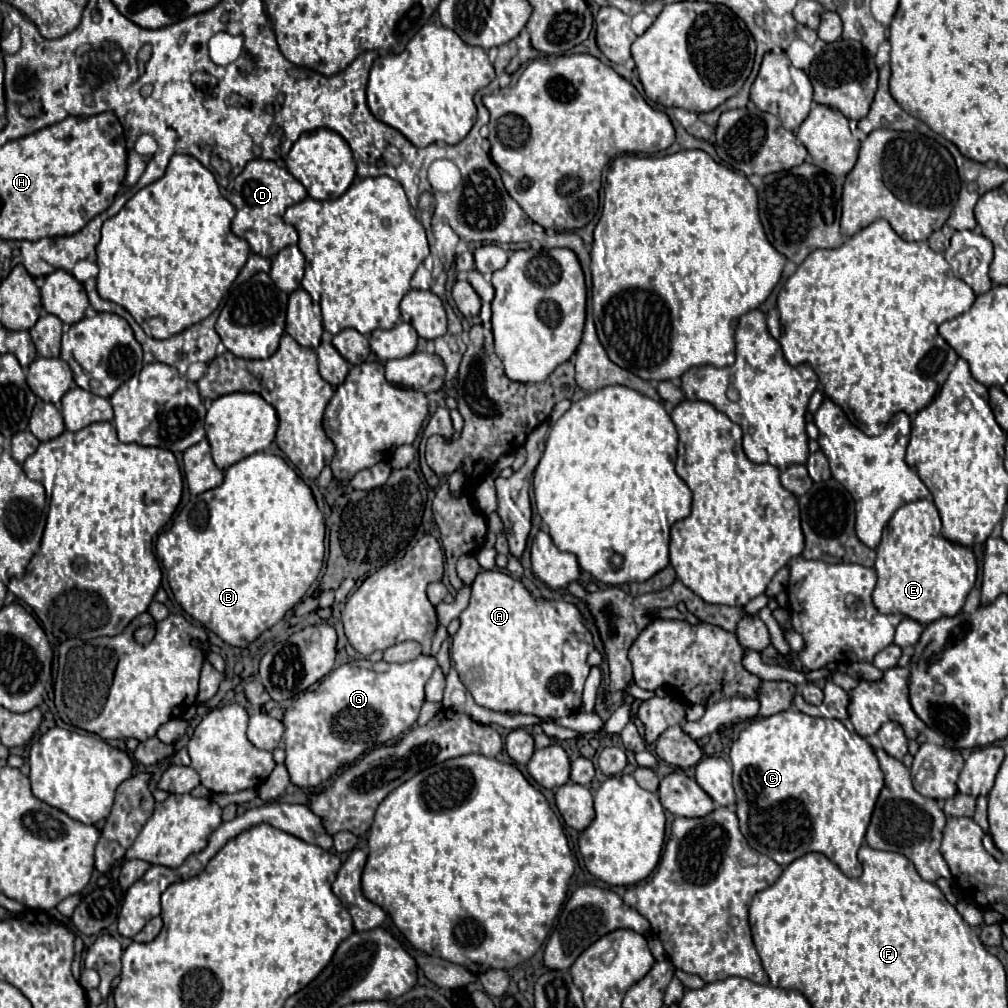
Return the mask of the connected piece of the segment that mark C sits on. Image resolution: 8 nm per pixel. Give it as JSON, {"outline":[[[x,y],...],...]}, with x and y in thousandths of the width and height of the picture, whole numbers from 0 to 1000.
{"outline":[[[778,704],[746,714],[728,734],[724,754],[728,762],[734,825],[750,845],[764,849],[774,859],[782,859],[792,849],[813,845],[839,869],[855,869],[855,857],[851,855],[849,845],[857,837],[867,798],[877,782],[877,768],[859,732],[841,724],[833,714],[806,712],[792,704]]]}

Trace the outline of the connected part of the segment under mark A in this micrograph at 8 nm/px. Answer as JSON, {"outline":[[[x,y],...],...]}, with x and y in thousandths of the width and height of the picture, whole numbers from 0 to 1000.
{"outline":[[[476,565],[468,577],[464,603],[456,609],[456,623],[448,633],[448,659],[474,700],[502,708],[532,708],[536,712],[558,712],[573,706],[579,677],[585,669],[581,657],[587,645],[587,631],[577,619],[569,599],[561,596],[531,594],[516,575],[500,567]]]}

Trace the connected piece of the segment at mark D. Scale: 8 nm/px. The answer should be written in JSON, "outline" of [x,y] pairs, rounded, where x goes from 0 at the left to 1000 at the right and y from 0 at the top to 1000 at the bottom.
{"outline":[[[260,157],[248,159],[244,167],[224,185],[224,196],[234,206],[234,214],[230,218],[230,230],[242,236],[248,242],[250,250],[262,256],[270,256],[280,246],[296,240],[296,230],[290,222],[282,220],[282,210],[284,206],[296,202],[304,194],[306,194],[304,187],[296,179],[292,179],[292,175],[288,175],[284,167],[278,167],[274,165],[274,161]]]}

